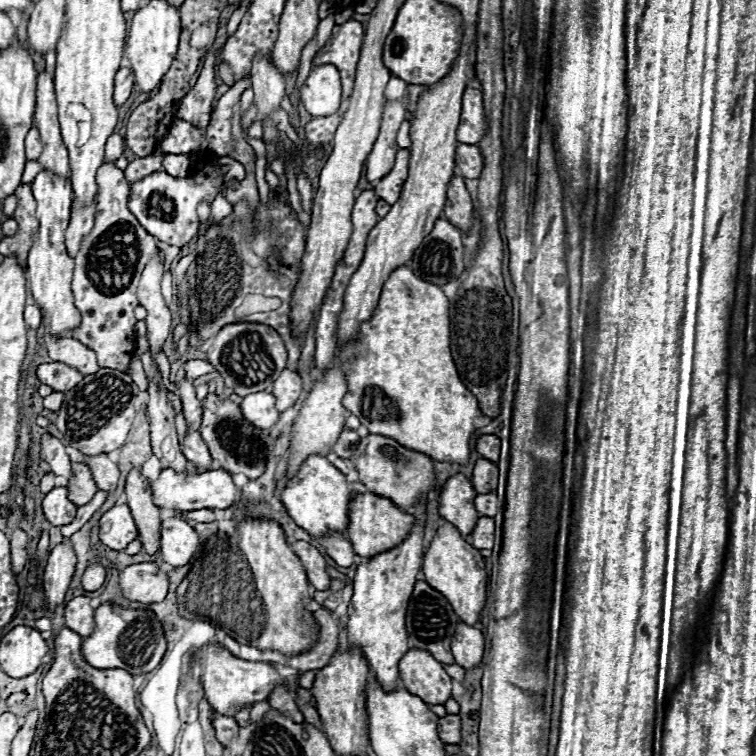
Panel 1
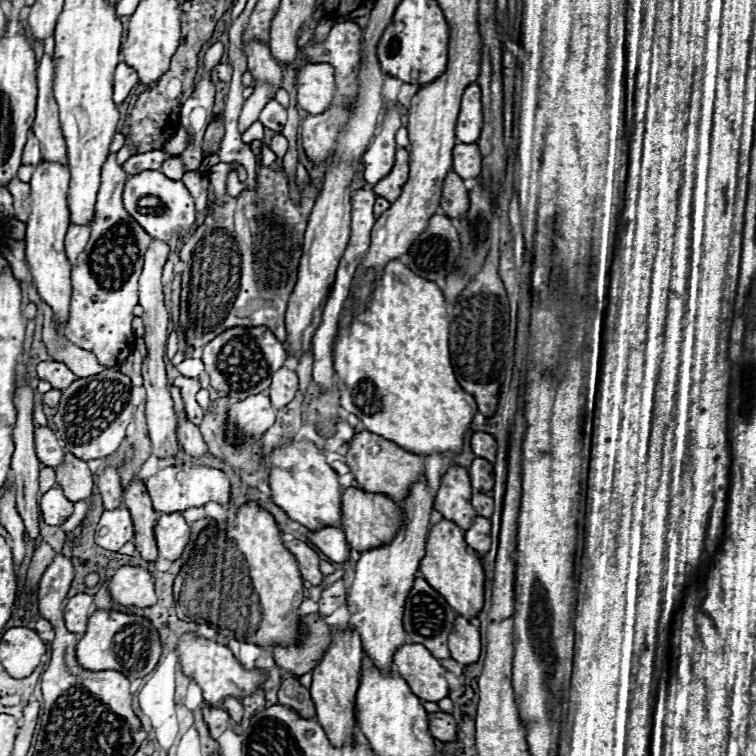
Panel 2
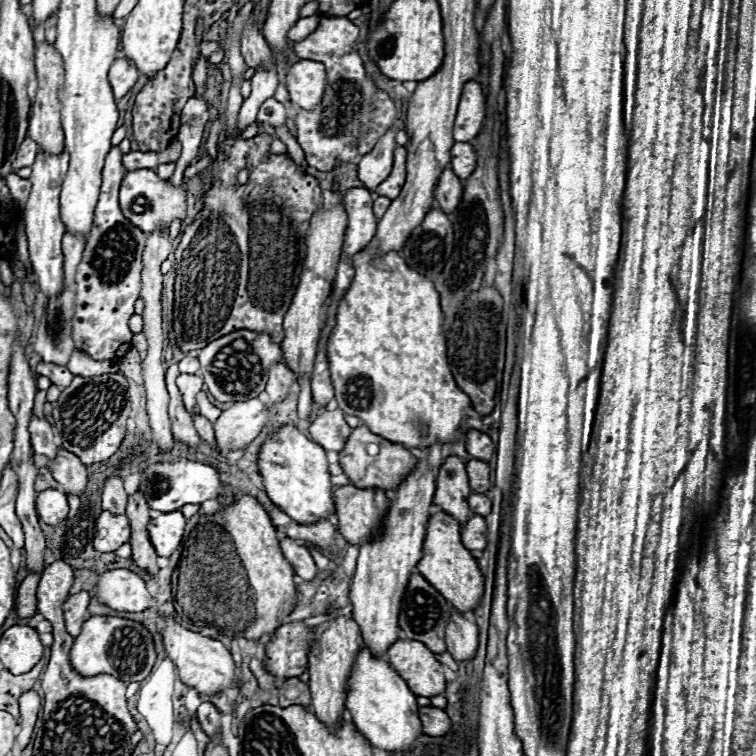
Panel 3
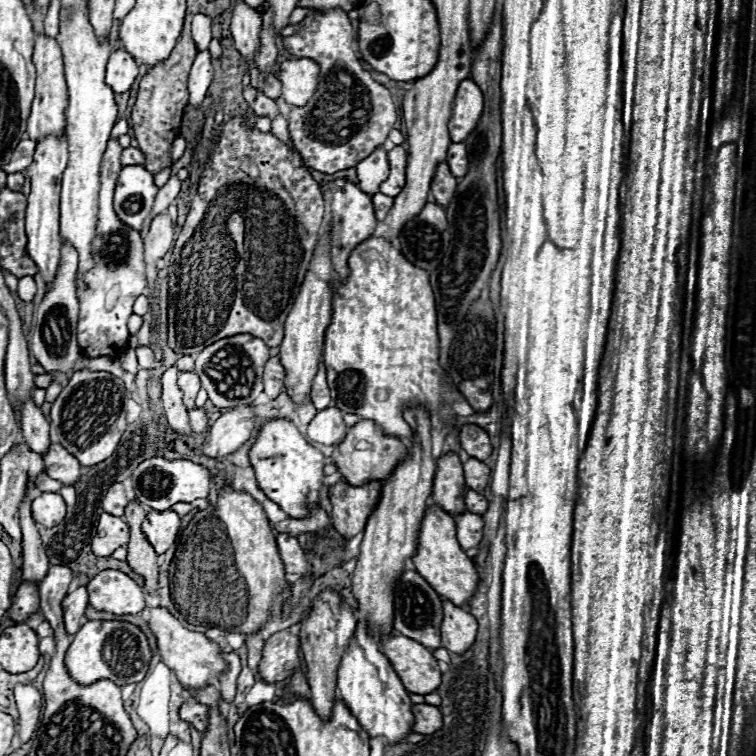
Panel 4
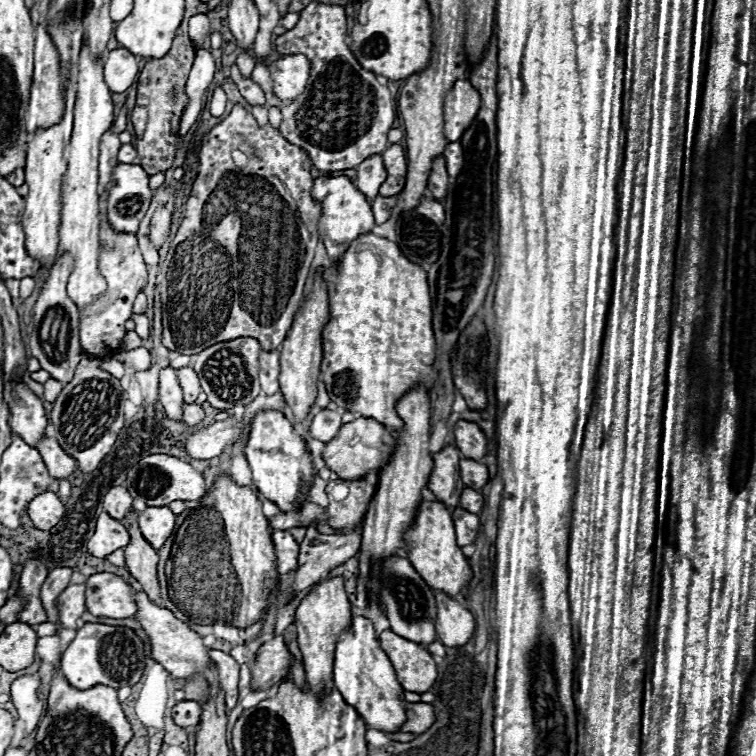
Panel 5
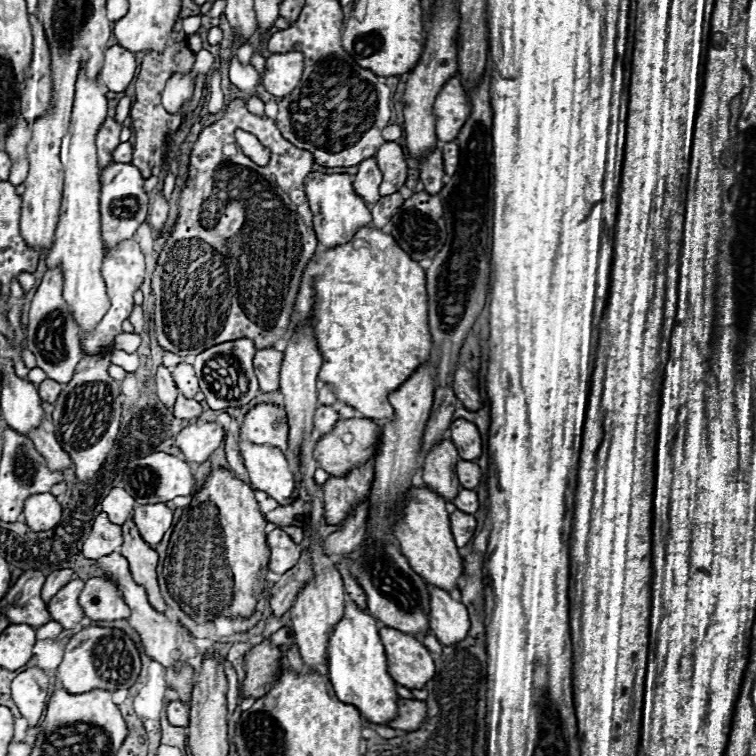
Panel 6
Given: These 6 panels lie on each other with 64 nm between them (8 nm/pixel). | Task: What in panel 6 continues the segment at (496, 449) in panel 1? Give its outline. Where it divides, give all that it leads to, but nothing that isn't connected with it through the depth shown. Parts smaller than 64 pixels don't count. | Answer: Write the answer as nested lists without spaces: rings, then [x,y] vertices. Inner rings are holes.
[[[454,420],[450,426],[452,442],[462,460],[476,460],[482,454],[482,438],[478,428],[466,420]]]

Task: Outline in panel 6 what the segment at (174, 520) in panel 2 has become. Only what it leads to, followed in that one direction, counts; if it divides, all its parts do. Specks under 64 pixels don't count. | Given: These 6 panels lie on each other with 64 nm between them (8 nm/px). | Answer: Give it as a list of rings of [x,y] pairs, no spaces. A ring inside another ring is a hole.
[[[144,504],[134,508],[132,518],[140,530],[140,536],[150,544],[158,546],[166,530],[172,526],[172,510],[166,504]]]

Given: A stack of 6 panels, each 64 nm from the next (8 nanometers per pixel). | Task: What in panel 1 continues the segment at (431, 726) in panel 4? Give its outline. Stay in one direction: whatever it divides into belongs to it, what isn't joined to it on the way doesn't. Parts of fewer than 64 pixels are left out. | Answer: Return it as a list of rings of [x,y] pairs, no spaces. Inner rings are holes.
[[[448,714],[440,718],[440,738],[446,744],[460,744],[462,740],[462,722],[458,714]]]

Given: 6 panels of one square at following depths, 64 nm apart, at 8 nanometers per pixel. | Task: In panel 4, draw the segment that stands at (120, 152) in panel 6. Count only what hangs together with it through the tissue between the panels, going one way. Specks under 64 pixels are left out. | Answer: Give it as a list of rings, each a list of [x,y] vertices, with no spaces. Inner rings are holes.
[[[124,148],[122,164],[124,166],[144,166],[146,158],[144,158],[144,154],[138,148]]]

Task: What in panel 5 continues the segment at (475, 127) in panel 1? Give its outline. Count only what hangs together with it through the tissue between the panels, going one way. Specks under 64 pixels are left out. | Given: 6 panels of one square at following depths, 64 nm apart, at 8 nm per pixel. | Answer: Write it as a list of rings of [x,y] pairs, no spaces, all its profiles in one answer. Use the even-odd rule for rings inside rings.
[[[460,80],[444,106],[448,106],[444,110],[444,136],[448,142],[458,142],[480,110],[480,94],[468,80]]]

